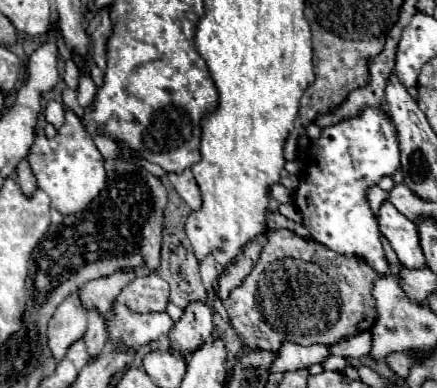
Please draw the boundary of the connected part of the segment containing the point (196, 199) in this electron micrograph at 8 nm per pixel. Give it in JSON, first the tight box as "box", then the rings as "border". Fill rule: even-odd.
{"box":[169,170,201,210],"border":[[[183,170],[179,174],[169,174],[169,180],[171,180],[173,188],[179,192],[179,196],[187,202],[187,206],[191,210],[199,210],[201,194],[199,194],[199,186],[195,186],[195,178],[193,178],[191,170]]]}

